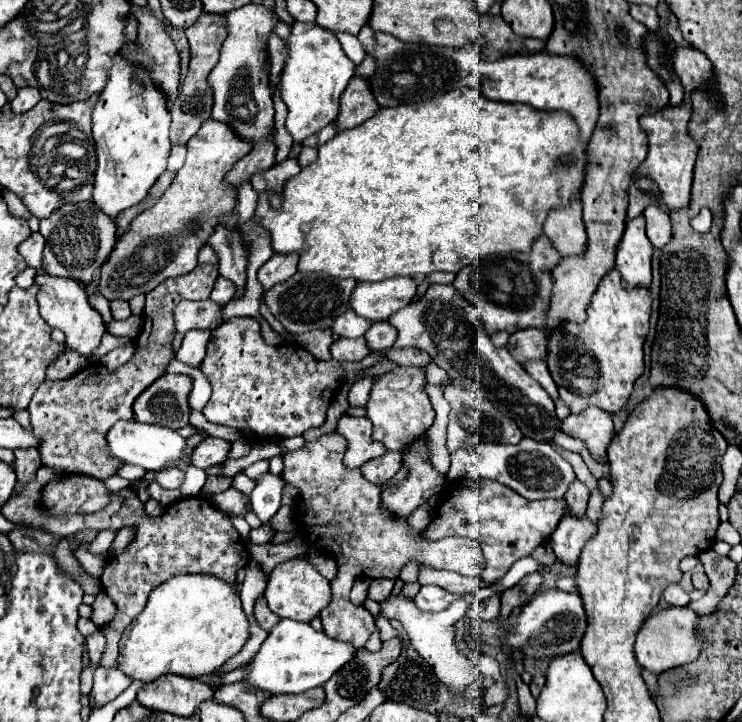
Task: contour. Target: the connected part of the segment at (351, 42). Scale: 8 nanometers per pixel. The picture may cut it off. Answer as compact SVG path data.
M338 33L336 37L338 37L338 41L342 43L344 53L358 65L358 63L364 59L364 49L360 47L360 41L358 41L354 35L348 35L348 33Z

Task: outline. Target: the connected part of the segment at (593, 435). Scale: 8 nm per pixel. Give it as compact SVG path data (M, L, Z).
M588 407L584 413L576 415L574 419L566 417L562 421L562 431L566 435L582 439L584 445L588 447L590 455L596 461L606 463L606 447L614 435L614 425L606 411Z

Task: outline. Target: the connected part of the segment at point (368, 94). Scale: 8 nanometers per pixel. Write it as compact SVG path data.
M352 79L342 93L340 99L340 115L334 125L338 131L346 131L358 127L366 119L370 119L378 111L378 103L372 99L372 91L368 91L366 79Z

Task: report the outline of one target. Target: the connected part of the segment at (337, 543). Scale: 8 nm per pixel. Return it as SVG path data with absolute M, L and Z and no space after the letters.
M338 433L322 435L316 441L306 441L304 447L283 456L282 477L298 489L296 519L306 539L318 551L334 555L338 565L338 573L330 581L332 601L320 613L324 633L332 639L348 641L354 647L364 647L376 625L370 611L366 611L364 607L354 607L348 599L356 577L364 575L370 579L394 579L400 575L400 569L410 559L418 559L420 565L430 565L434 569L450 569L466 577L472 577L472 573L480 567L482 577L484 553L482 547L468 537L444 537L440 541L426 541L420 535L414 537L406 519L396 519L380 507L381 486L366 480L360 469L344 467L344 451L346 439Z

